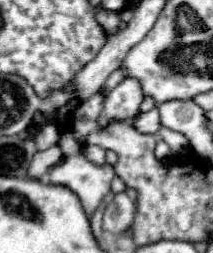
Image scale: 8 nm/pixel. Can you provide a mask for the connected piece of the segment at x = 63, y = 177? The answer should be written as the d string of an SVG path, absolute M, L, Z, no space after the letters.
M67 131L61 135L59 145L63 153L67 153L67 161L49 171L49 181L53 185L65 185L75 191L85 213L91 217L103 197L111 191L111 181L115 177L113 165L95 165L89 159L81 157L81 153L75 153L77 141L67 141Z

